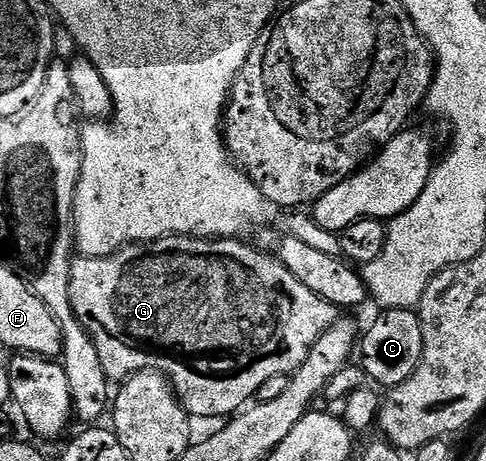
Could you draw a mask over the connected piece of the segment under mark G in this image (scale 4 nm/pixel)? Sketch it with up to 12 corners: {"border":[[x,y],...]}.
{"border":[[247,241],[73,257],[109,383],[193,419],[293,375],[338,321]]}

